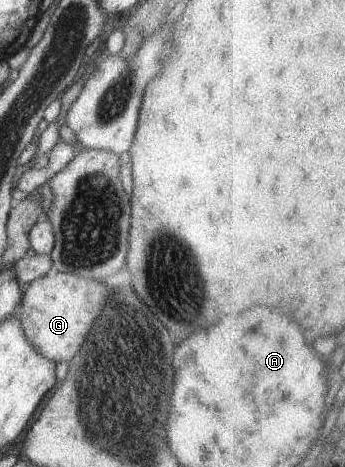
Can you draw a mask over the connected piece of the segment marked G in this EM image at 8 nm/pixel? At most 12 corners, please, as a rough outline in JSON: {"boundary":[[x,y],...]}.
{"boundary":[[56,271],[22,287],[25,337],[69,361],[109,289]]}

